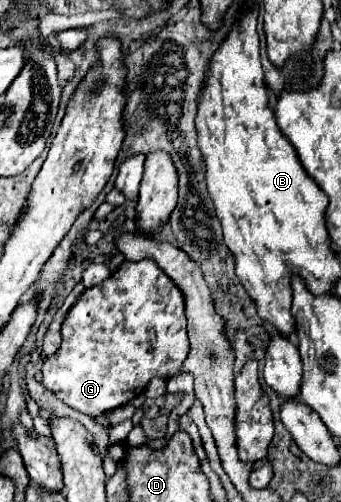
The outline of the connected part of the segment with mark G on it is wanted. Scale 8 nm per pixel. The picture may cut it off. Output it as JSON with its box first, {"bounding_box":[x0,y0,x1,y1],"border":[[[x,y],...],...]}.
{"bounding_box":[42,260,188,418],"border":[[[154,260],[124,262],[116,274],[80,294],[78,302],[62,322],[62,346],[52,356],[44,358],[42,384],[66,406],[96,418],[140,396],[154,376],[172,378],[180,374],[188,350],[186,316],[178,288],[170,284],[170,278],[154,264]]]}

